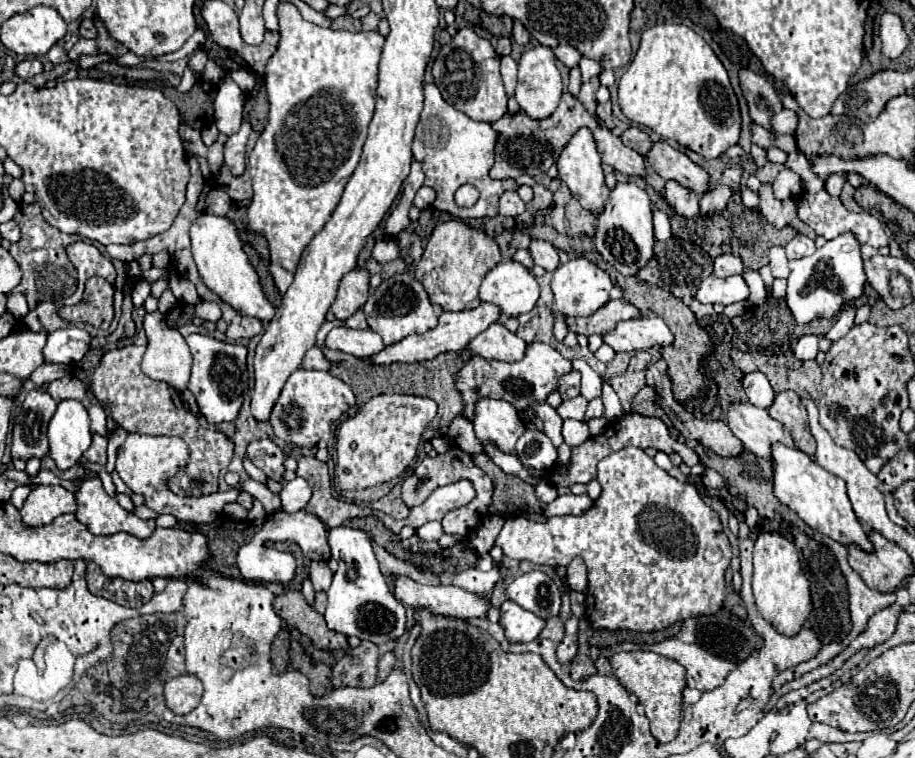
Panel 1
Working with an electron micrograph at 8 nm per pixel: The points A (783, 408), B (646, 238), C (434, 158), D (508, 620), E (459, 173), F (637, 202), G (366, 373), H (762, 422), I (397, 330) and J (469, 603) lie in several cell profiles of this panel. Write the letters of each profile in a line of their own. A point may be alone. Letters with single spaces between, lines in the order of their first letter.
A
B F
C E
D
G
H
I
J

